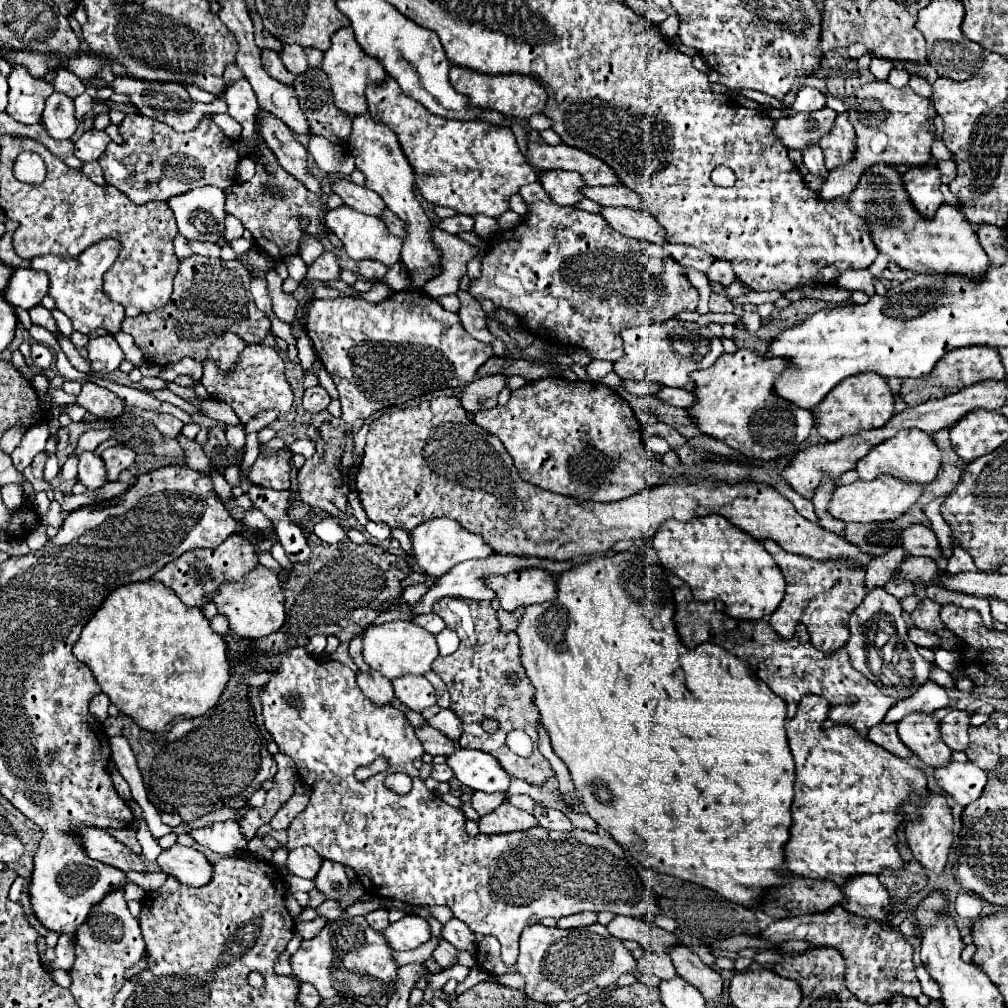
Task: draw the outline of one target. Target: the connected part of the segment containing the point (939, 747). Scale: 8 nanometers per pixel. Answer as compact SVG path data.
M911 713L897 725L905 747L933 769L951 761L951 749L943 743L937 725L939 721L927 713Z

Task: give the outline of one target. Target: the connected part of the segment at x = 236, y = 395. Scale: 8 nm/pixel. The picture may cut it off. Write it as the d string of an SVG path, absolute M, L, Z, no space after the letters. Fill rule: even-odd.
M247 345L239 357L239 363L229 373L221 373L213 361L205 361L201 385L211 397L225 401L243 423L247 423L259 411L275 409L277 413L287 413L293 405L293 391L285 379L283 359L273 347L267 345Z

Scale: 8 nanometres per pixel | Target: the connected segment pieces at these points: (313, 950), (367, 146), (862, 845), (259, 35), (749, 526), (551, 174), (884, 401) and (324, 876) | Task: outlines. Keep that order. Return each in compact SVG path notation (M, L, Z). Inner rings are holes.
M341 915L335 921L327 921L327 925L319 931L317 937L303 941L297 953L291 957L291 973L301 983L311 983L317 987L319 995L325 997L351 997L365 1005L385 1007L389 995L395 987L397 965L391 959L393 949L385 943L383 933L371 929L365 917ZM335 937L335 945L333 945Z
M369 113L353 117L353 133L347 141L347 151L355 157L357 169L365 173L365 177L367 177L365 187L375 191L385 201L385 205L407 225L405 227L407 237L403 239L403 251L401 251L401 263L403 263L407 275L411 277L411 287L423 289L427 281L431 281L435 275L439 275L443 271L441 257L439 257L441 251L435 247L433 237L429 235L431 221L427 219L423 207L415 199L415 193L413 193L415 173L413 173L409 161L405 159L395 133L389 127L385 129L385 125L375 123Z
M807 695L797 707L797 715L787 723L797 779L785 865L795 875L829 879L843 887L857 875L879 875L885 867L901 869L903 859L897 851L901 807L911 793L927 793L927 777L919 767L863 739L849 726L821 729L827 711L829 703L823 697Z
M253 13L251 17L253 17L253 25L255 25L255 43L257 43L257 47L259 47L259 49L269 49L269 51L277 51L277 53L279 53L279 49L283 47L283 43L277 41L275 37L271 37L271 35L267 33L267 29L263 27L261 17L259 17L257 13Z
M437 397L429 403L421 403L411 409L393 411L381 415L371 423L367 433L365 453L357 473L357 493L367 517L375 523L387 523L391 529L401 527L405 531L413 531L413 527L421 525L421 521L429 521L435 517L449 517L461 523L471 533L481 535L489 545L493 545L495 553L515 553L515 555L537 555L555 561L579 559L591 553L605 553L617 541L623 539L653 539L653 533L661 527L665 519L691 521L695 517L721 515L731 521L741 531L749 533L757 541L777 541L787 553L805 555L817 561L831 559L851 559L859 567L867 567L873 559L871 555L857 549L857 545L847 539L829 533L813 521L801 517L793 503L787 501L781 493L767 485L719 485L719 483L671 483L655 489L643 489L641 493L627 497L625 501L615 503L595 503L581 501L565 495L553 495L545 489L525 483L511 461L511 455L505 451L501 441L475 425L469 415L459 405L457 397Z
M541 171L539 183L557 205L573 205L581 199L579 189L585 185L583 177L573 171Z
M859 373L857 377L847 377L837 387L833 387L827 397L813 407L817 433L827 441L837 441L847 433L861 433L867 429L883 427L895 413L895 399L885 381L877 373Z
M323 861L313 883L315 889L325 895L325 899L339 899L349 891L349 879L345 875L345 867L333 861Z

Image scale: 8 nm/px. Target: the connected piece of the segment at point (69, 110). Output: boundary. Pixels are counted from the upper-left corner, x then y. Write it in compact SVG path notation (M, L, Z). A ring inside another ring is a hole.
M53 93L49 101L45 101L41 121L53 139L71 139L71 135L77 131L73 99L65 97L63 93Z

